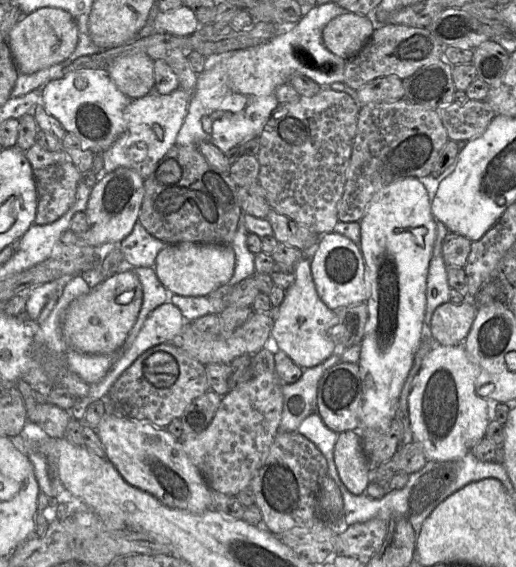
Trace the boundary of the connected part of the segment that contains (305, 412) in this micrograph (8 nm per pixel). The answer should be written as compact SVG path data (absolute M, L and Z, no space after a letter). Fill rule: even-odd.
M334 353L321 364L303 370L301 378L282 385L283 410L279 432L296 432L302 421L316 413L318 383L323 374L342 362L340 353Z

